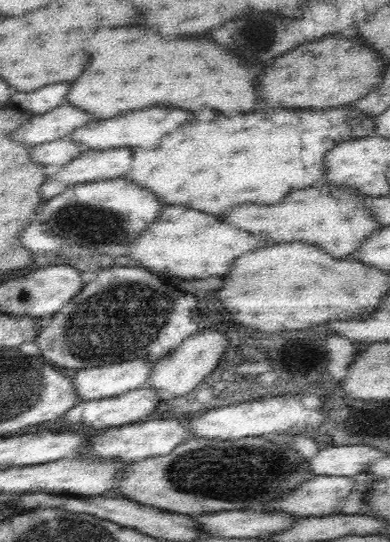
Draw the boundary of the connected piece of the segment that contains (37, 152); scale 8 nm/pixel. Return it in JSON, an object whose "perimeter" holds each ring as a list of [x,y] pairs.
{"perimeter":[[[61,138],[54,142],[47,142],[40,146],[32,147],[30,157],[36,163],[42,163],[47,169],[60,168],[78,156],[89,151],[89,148],[72,141],[72,139]]]}

